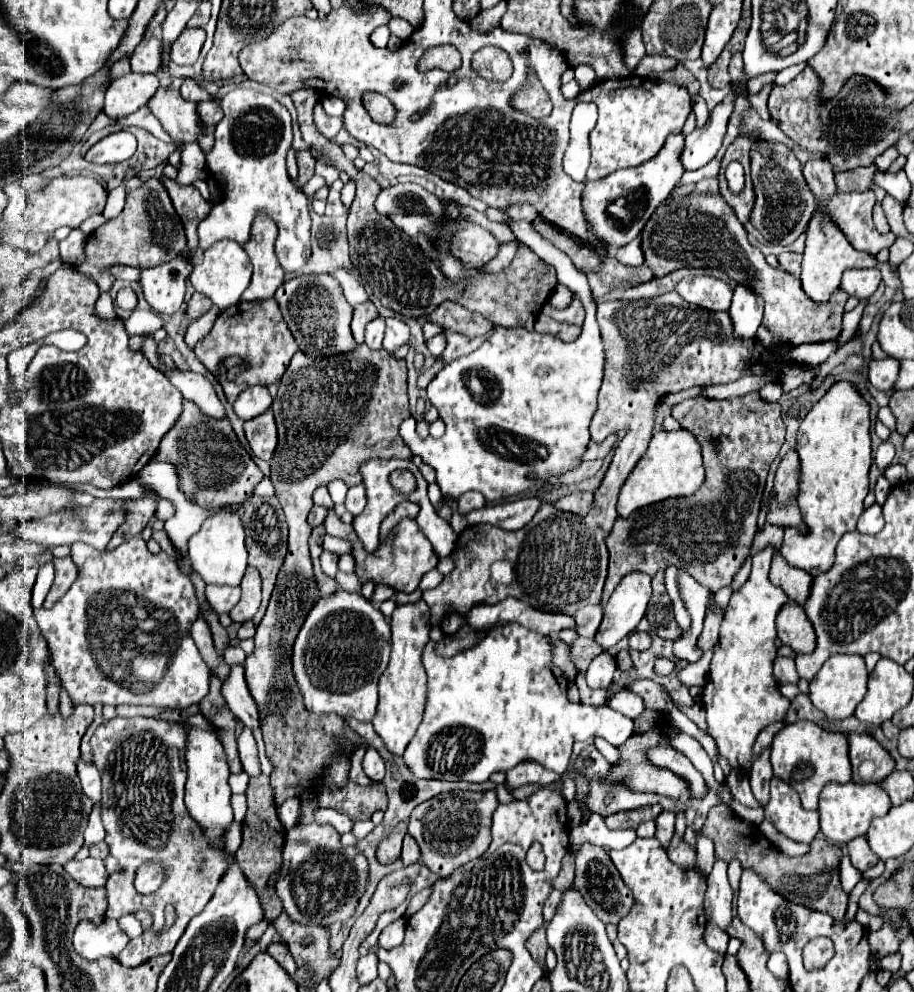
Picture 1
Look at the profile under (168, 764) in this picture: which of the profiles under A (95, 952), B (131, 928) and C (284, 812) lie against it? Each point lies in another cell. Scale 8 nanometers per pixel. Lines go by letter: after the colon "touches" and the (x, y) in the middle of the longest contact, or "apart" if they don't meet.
A: touches (123, 949)
B: touches (125, 913)
C: apart

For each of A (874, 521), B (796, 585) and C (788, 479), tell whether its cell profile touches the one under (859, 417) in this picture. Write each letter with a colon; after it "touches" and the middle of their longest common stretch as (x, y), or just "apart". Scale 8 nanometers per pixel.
A: touches (858, 518)
B: touches (796, 566)
C: touches (799, 476)

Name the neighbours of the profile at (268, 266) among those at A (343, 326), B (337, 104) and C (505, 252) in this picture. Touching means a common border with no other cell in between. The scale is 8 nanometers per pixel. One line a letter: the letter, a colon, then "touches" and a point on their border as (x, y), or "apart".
A: touches (277, 288)
B: apart
C: apart

